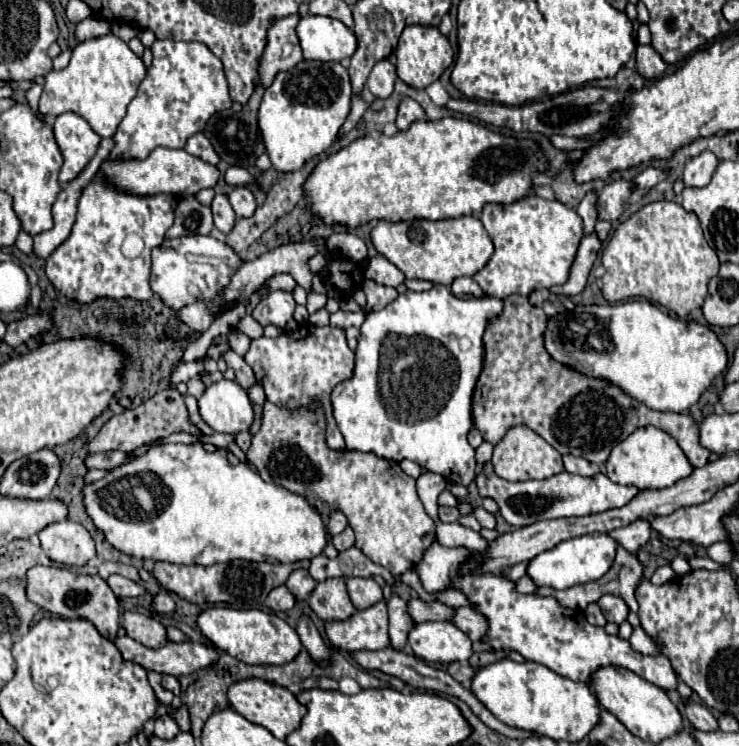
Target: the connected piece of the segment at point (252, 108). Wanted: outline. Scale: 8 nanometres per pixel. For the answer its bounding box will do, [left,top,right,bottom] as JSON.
[204,87,264,167]

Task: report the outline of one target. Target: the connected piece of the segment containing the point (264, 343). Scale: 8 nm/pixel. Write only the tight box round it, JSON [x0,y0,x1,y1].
[246,325,354,449]

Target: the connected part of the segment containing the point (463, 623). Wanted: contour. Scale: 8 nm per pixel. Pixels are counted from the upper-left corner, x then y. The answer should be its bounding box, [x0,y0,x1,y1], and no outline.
[452,607,486,643]

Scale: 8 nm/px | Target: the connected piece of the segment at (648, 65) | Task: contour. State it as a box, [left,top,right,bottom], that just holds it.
[636,45,666,79]

